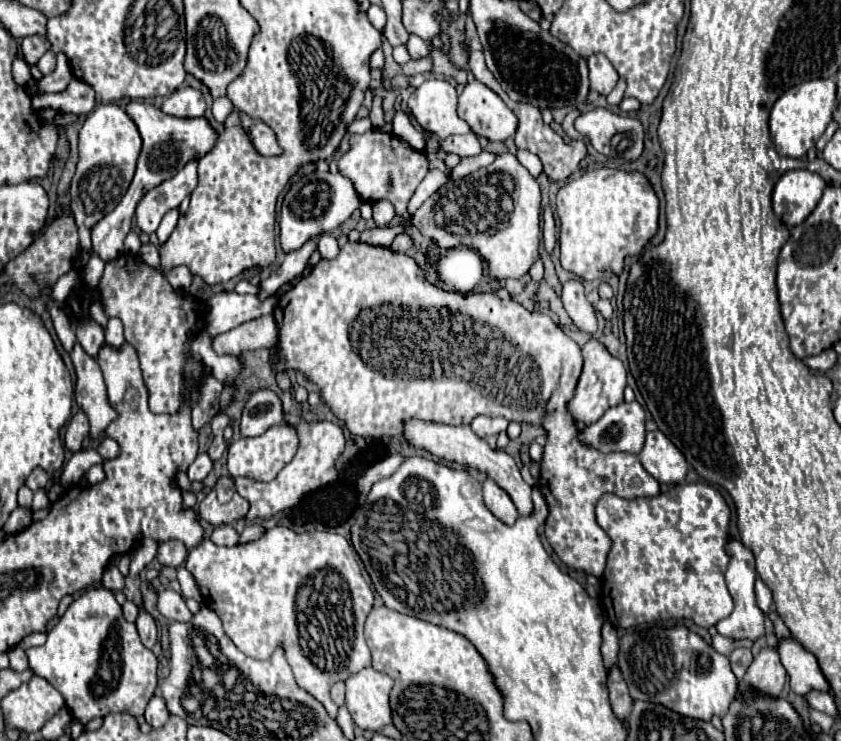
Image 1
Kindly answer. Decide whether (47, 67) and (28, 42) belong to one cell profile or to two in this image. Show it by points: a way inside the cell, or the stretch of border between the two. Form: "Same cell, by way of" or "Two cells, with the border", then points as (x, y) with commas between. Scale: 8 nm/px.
Two cells, with the border (36, 65), (37, 61), (39, 61), (39, 59), (41, 59), (41, 57), (43, 57), (43, 55), (47, 53), (47, 51), (52, 50)

